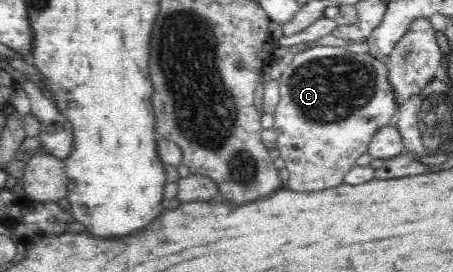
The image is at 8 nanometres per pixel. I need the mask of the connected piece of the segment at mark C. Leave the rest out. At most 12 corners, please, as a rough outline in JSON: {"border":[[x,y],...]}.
{"border":[[310,47],[283,70],[283,185],[343,184],[396,119],[385,60]]}

